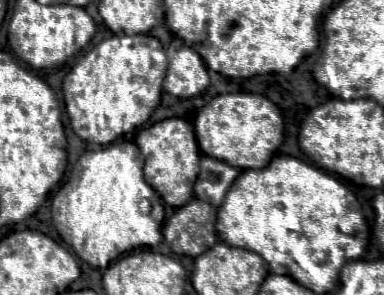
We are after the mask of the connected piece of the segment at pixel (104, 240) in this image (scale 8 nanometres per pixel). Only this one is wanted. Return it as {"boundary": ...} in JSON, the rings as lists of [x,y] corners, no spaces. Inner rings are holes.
{"boundary":[[[130,141],[112,143],[100,151],[86,151],[70,179],[52,201],[52,221],[58,235],[92,267],[106,269],[110,261],[142,245],[154,245],[156,232],[161,244],[165,209],[160,196],[144,181],[142,153]],[[155,220],[155,226],[147,221]]]}

